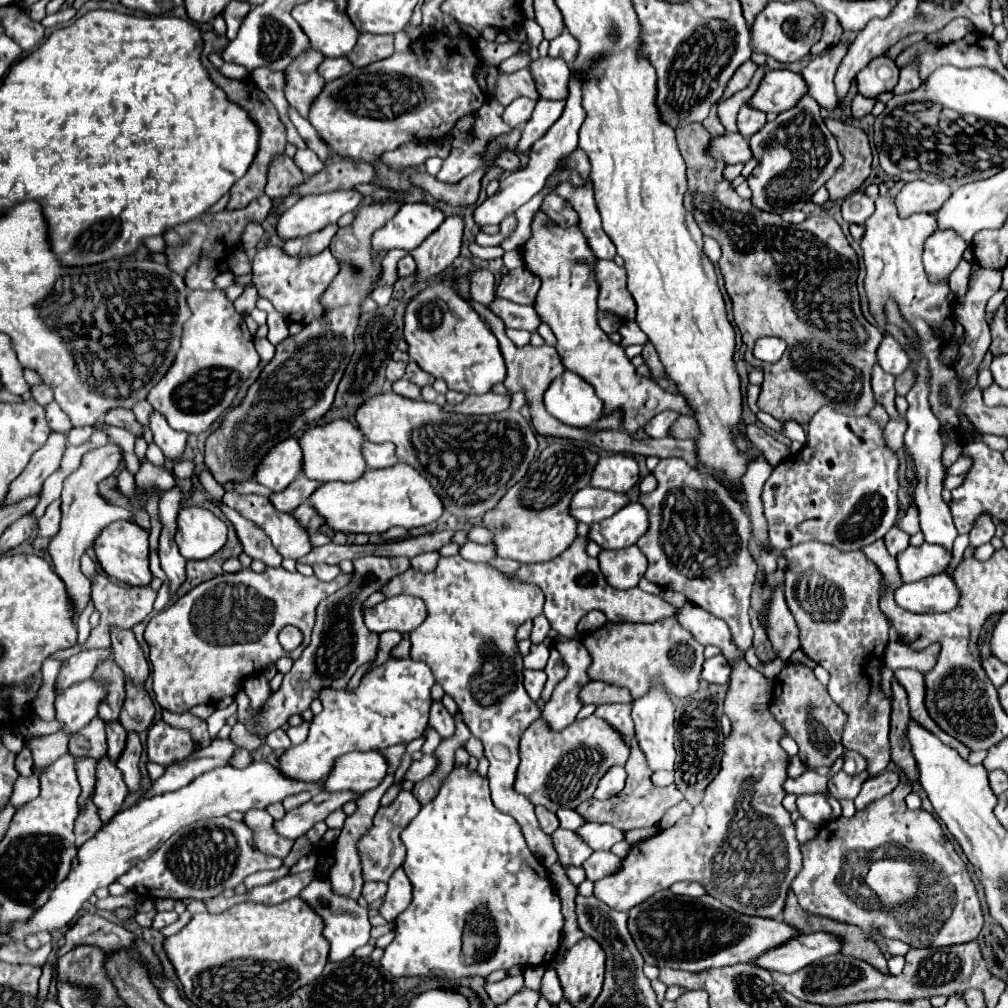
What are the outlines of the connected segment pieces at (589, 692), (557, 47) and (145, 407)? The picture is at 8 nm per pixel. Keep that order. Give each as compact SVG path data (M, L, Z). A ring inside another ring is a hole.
M587 682L579 690L579 702L585 704L623 704L631 702L631 694L625 688L615 688L611 684L601 684L601 682Z
M563 32L555 40L551 40L549 56L551 58L563 58L567 64L571 64L577 56L577 50L579 50L579 44L573 40L573 36L569 32Z
M141 400L133 406L133 412L141 424L147 424L147 416L149 416L149 412L153 412L153 408L147 404L147 400Z

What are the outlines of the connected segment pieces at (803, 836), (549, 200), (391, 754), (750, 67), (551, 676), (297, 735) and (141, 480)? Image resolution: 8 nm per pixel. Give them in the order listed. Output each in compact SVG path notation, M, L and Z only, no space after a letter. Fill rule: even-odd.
M799 818L795 822L795 828L797 828L797 840L801 844L805 844L807 840L811 840L817 834L817 826L811 824L811 822L807 822L807 820L803 820L803 818Z
M551 192L545 200L543 200L543 206L541 210L551 216L557 224L561 226L571 226L571 224L579 224L579 218L577 218L577 212L573 210L571 204L567 204L567 200L563 200L561 196L555 196L555 192Z
M399 746L399 748L387 748L383 754L387 756L387 760L391 760L391 774L395 774L399 762L401 762L401 756L405 752L405 746Z
M747 60L747 62L745 62L745 64L735 72L735 76L729 80L729 84L727 84L727 88L725 88L723 96L721 96L721 100L727 100L727 98L729 98L729 96L733 96L735 92L739 92L739 90L747 88L747 84L751 82L751 78L753 78L755 70L757 70L757 64L755 64L755 62L751 62L751 60Z
M551 648L551 656L545 666L545 674L547 674L547 682L545 682L545 690L543 690L543 700L547 700L547 696L551 696L551 692L553 692L553 688L567 676L567 666L563 664L563 660L555 648Z
M301 722L299 726L291 726L287 730L287 736L291 740L291 744L301 744L309 734L309 722Z
M143 458L141 468L139 468L139 472L135 474L135 482L137 482L137 486L141 486L141 488L157 486L157 488L167 490L167 488L175 486L173 474L171 474L165 466L155 466L155 464L151 464L147 458Z

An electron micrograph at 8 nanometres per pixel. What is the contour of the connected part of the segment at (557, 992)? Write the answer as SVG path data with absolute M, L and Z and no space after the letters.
M545 970L543 974L543 982L541 982L541 994L551 1002L551 1004L559 1004L559 1000L563 998L563 990L559 984L559 978L555 974L555 970Z

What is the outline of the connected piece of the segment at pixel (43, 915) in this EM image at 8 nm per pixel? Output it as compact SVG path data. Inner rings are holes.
M253 762L247 768L215 768L215 772L205 772L199 776L199 780L193 780L191 784L167 792L163 796L155 796L151 800L141 800L135 806L117 812L103 828L87 840L79 848L79 866L69 872L69 876L51 892L49 902L35 912L31 922L27 924L15 924L11 928L11 936L15 940L23 940L27 934L55 928L65 928L73 916L81 910L83 902L87 902L97 888L109 886L115 882L123 872L127 872L131 866L135 866L139 860L145 860L151 856L159 844L169 840L171 834L175 834L179 828L193 824L203 818L213 816L227 816L229 812L247 812L251 808L267 808L269 804L283 802L289 796L301 794L301 792L315 792L323 788L323 780L317 782L299 782L287 778L279 768L275 768L269 762Z

